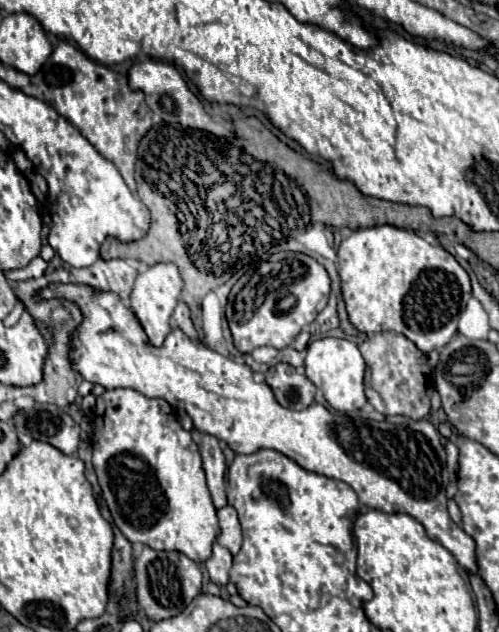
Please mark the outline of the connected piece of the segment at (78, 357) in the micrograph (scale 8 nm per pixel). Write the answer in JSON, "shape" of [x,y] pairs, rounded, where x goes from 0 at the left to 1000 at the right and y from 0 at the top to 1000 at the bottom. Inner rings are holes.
{"shape":[[[98,451],[78,464],[78,473],[94,470],[126,470],[150,476],[166,492],[166,514],[154,524],[154,536],[162,549],[146,555],[146,581],[166,593],[166,600],[182,606],[198,606],[210,616],[259,612],[295,628],[331,631],[343,644],[367,644],[387,663],[391,679],[403,685],[431,688],[447,695],[471,717],[511,717],[519,710],[551,710],[563,720],[587,726],[615,745],[635,752],[651,752],[663,758],[691,761],[719,786],[719,793],[735,802],[764,805],[776,812],[816,812],[832,818],[856,837],[856,847],[884,859],[892,869],[908,875],[920,897],[940,907],[956,903],[952,891],[952,856],[904,824],[896,812],[896,783],[892,774],[900,767],[896,748],[896,717],[884,704],[880,682],[852,663],[820,666],[788,672],[780,666],[743,666],[723,663],[719,657],[695,657],[663,650],[639,638],[619,641],[607,650],[587,650],[563,644],[535,606],[511,606],[507,587],[491,574],[471,574],[459,565],[439,562],[435,555],[387,543],[363,521],[347,521],[323,549],[303,549],[295,536],[287,536],[287,521],[279,521],[279,508],[259,486],[230,464],[194,464],[178,454],[162,451]]]}

